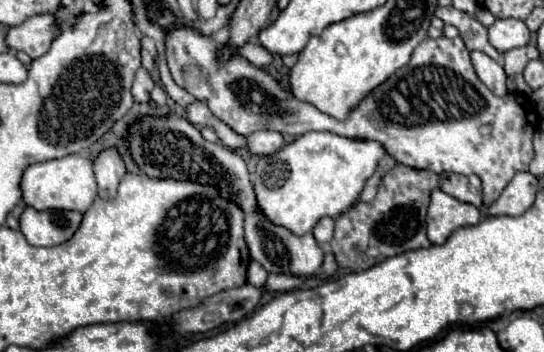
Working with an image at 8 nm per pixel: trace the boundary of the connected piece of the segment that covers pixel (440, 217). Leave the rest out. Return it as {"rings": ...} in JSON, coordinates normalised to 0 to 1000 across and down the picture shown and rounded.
{"rings":[[[813,540],[790,551],[790,585],[783,608],[783,659],[794,693],[816,693],[816,682],[849,642],[882,631],[882,602],[868,580],[853,580]]]}

